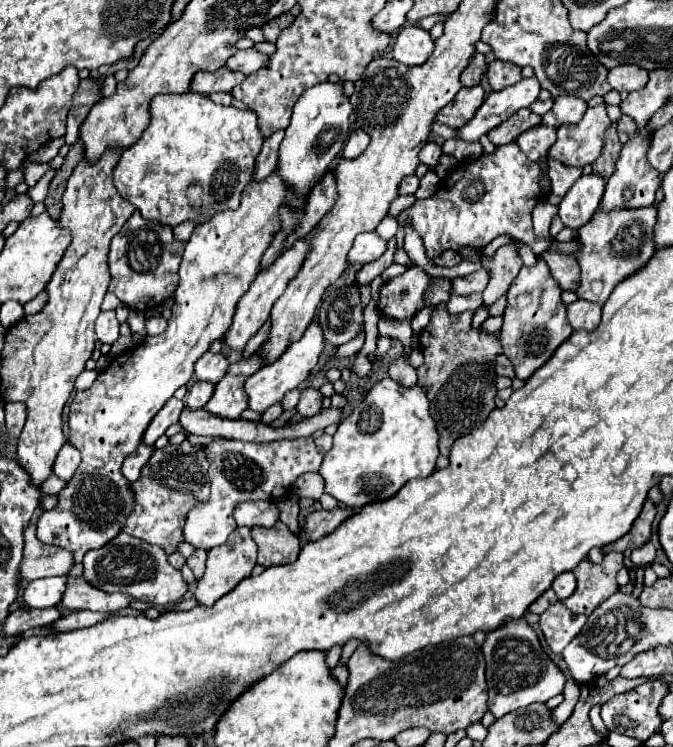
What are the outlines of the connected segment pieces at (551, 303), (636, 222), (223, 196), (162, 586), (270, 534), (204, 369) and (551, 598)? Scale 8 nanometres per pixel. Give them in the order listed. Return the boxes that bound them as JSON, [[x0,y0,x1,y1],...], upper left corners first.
[[498,256,572,380],[578,206,656,304],[114,92,264,226],[82,532,188,606],[252,520,300,568],[196,352,228,382],[528,590,558,614]]

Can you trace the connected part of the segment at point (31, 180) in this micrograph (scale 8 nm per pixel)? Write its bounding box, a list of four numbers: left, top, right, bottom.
[24,162,50,186]

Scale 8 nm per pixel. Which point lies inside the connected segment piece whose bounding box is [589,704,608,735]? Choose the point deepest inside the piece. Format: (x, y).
(594, 714)

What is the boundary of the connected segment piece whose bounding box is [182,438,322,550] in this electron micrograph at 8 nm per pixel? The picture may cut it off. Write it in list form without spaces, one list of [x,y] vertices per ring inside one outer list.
[[[216,438],[202,446],[210,462],[210,498],[190,514],[186,514],[186,524],[182,530],[184,542],[190,542],[196,548],[210,550],[226,542],[230,532],[236,528],[232,510],[238,502],[244,500],[278,500],[284,496],[294,480],[304,472],[318,472],[322,464],[322,454],[316,450],[312,438],[300,440],[278,440],[278,442],[240,442]]]

